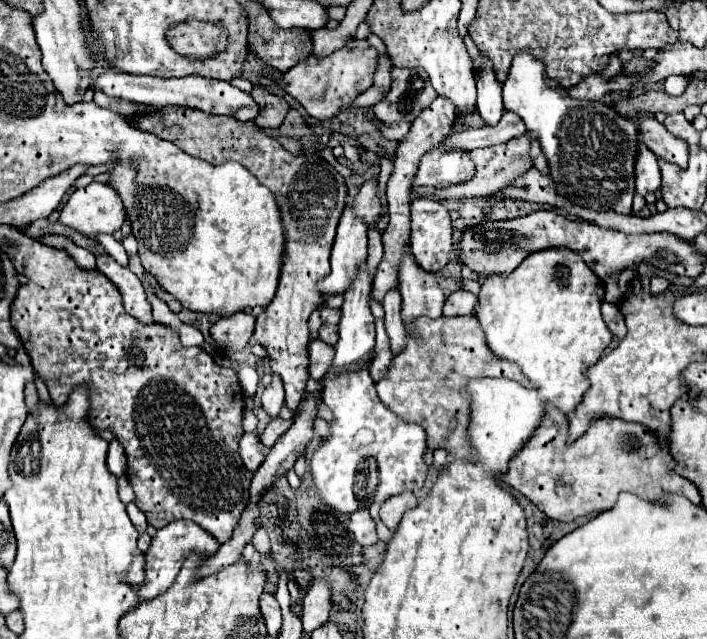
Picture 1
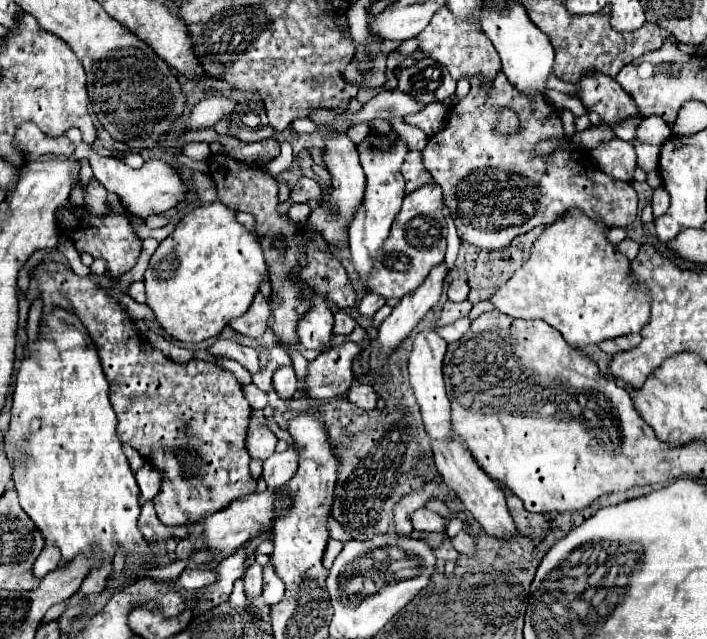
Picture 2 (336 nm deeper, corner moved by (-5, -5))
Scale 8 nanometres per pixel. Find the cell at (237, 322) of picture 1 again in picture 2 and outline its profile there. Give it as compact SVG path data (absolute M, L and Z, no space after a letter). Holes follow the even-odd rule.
M258 292L250 310L232 320L230 322L230 328L244 334L244 336L250 336L250 338L260 338L264 334L264 330L268 328L268 318L270 318L270 304L266 298L262 298L262 294Z

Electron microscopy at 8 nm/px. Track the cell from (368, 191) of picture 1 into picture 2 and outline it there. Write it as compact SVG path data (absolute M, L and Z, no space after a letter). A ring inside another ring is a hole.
M408 152L406 154L406 160L402 164L402 176L406 180L406 194L410 194L412 190L418 190L420 186L432 182L432 176L422 166L420 152Z

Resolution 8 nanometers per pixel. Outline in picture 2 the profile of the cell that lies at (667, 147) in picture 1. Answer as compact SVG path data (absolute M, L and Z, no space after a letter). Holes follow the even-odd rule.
M590 72L586 74L578 84L580 88L580 100L590 112L598 112L604 124L616 126L622 124L626 118L638 116L636 102L632 102L632 96L612 78Z

